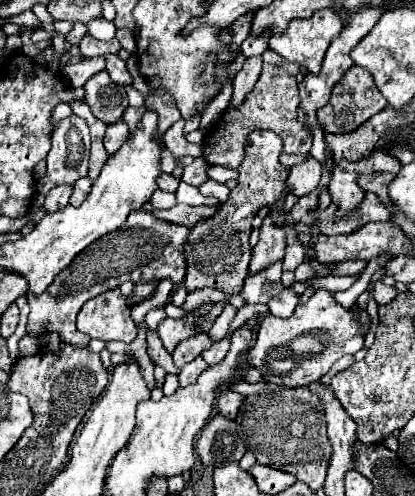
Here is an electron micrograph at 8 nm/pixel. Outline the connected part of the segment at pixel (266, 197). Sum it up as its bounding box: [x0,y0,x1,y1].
[183,130,289,294]

